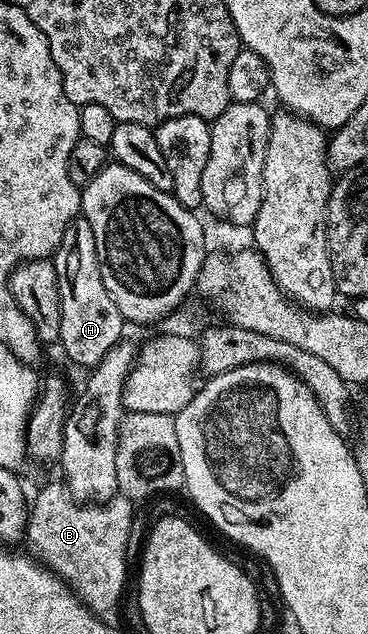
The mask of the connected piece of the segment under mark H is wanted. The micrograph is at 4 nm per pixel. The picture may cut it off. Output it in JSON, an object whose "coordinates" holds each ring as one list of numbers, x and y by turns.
{"coordinates":[[82,217,75,219,65,229,53,262,59,278,61,297,61,333,58,346,79,367,94,369,99,362,124,338,125,320,117,309,105,281,101,281,101,269,97,257,97,241,93,237,93,225]]}

